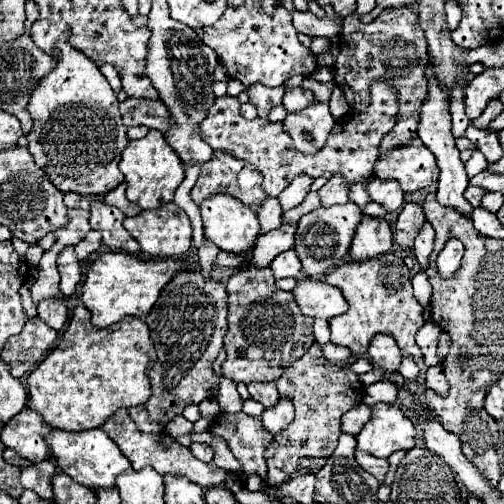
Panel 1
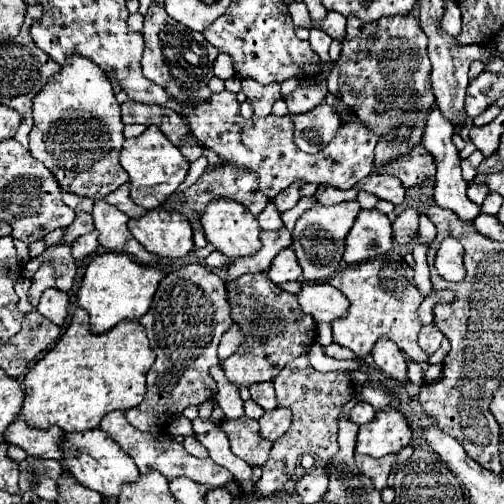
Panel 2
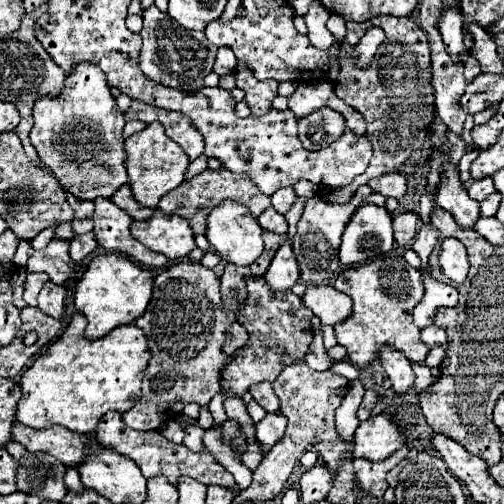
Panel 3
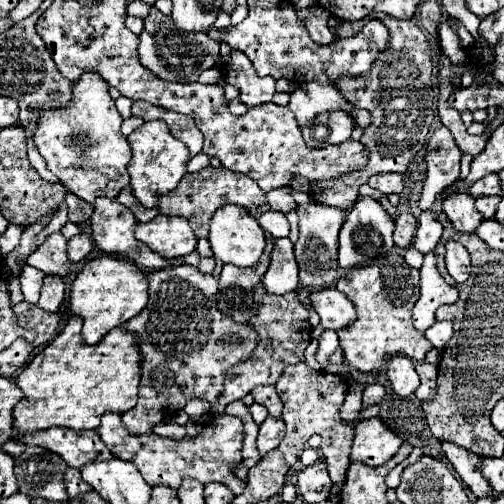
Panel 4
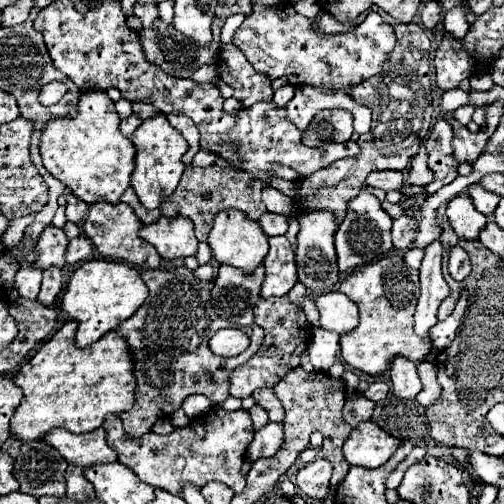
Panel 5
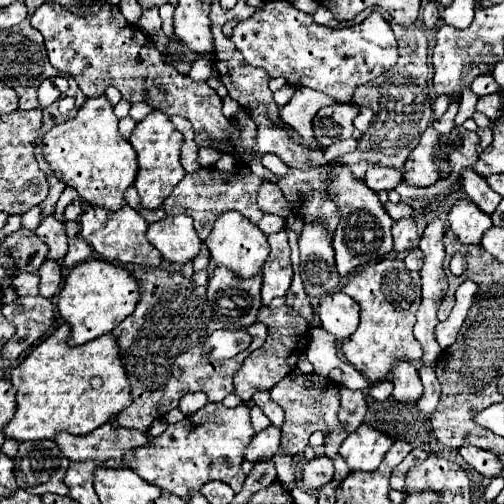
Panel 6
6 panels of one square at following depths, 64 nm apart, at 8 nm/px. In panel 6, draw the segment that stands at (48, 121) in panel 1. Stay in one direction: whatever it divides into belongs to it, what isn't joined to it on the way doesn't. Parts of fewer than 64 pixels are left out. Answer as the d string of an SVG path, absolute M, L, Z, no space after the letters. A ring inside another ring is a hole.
M104 96L98 98L88 98L82 108L78 108L76 118L54 126L44 138L44 154L46 160L50 162L50 168L54 174L66 184L78 190L78 194L92 206L104 206L110 210L120 210L124 206L124 192L134 184L136 174L138 174L138 162L136 162L136 152L130 146L128 140L124 140L118 132L118 118L112 112L110 102Z

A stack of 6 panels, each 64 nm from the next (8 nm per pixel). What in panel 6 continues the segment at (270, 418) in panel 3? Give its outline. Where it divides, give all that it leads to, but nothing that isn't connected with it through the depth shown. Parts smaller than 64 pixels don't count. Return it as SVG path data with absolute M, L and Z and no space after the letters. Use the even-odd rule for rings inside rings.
M270 426L258 434L254 434L252 442L246 446L244 458L250 462L270 460L280 446L280 430L276 426Z

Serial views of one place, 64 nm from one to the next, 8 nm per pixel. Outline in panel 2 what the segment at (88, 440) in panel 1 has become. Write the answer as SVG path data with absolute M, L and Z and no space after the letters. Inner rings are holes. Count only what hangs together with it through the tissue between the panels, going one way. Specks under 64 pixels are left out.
M100 428L80 432L80 434L66 434L64 438L66 438L64 450L72 450L72 454L64 460L64 468L70 470L82 486L96 490L106 498L116 498L116 496L120 496L124 484L136 482L140 478L140 472L138 472L134 460L128 454L124 454L114 444L114 440L110 440Z

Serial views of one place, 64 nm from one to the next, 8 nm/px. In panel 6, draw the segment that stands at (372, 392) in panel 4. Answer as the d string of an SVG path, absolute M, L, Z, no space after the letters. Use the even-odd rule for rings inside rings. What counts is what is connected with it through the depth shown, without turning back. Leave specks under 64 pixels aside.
M390 380L376 382L376 384L370 388L370 396L372 396L374 400L386 400L390 394L392 394L392 382L390 382Z

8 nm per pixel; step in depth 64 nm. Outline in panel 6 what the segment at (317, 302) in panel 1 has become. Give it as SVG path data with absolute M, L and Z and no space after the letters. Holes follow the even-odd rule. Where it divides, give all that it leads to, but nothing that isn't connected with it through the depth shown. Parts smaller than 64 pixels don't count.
M336 292L320 300L318 316L326 332L338 340L346 340L358 328L358 310L360 306L344 292Z

